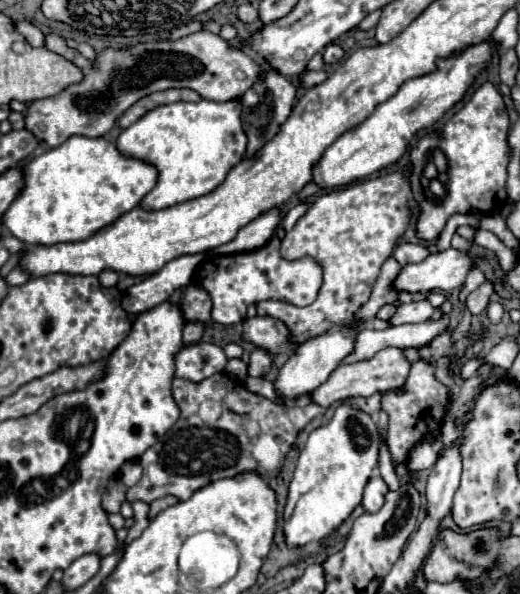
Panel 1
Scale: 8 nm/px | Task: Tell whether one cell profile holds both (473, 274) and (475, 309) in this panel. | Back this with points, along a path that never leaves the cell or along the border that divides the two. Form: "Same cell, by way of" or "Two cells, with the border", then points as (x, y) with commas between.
Two cells, with the border (464, 304), (467, 294), (478, 289), (487, 280)

